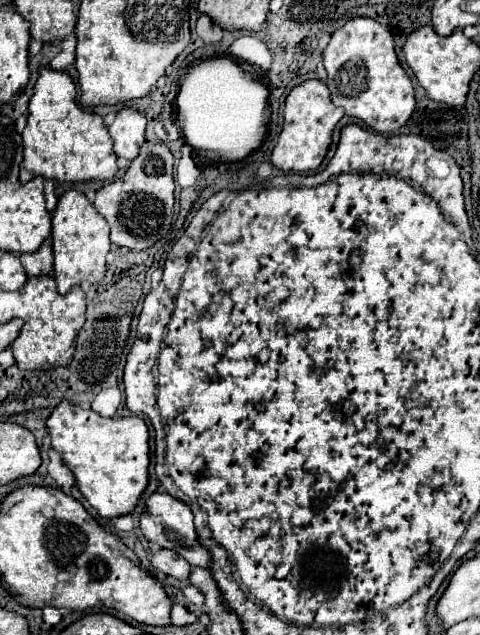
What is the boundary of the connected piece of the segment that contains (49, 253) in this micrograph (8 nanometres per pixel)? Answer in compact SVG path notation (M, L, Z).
M45 239L37 251L33 251L33 253L21 253L19 259L23 263L25 273L31 275L31 277L49 273L51 267L53 267L53 249L51 249L49 239Z

